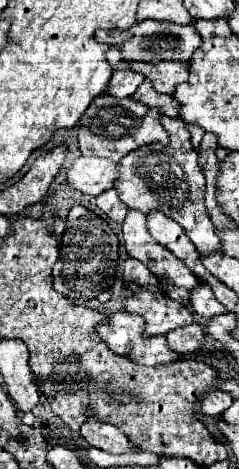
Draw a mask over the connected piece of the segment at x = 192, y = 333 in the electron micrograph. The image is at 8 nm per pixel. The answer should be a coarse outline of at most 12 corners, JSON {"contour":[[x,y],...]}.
{"contour":[[197,322],[167,332],[169,348],[181,356],[203,346],[205,330]]}

